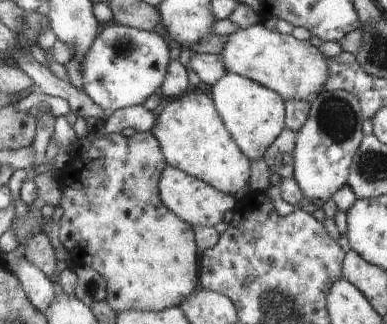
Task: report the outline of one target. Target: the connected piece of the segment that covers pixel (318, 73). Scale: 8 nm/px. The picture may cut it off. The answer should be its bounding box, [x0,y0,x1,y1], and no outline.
[221,23,330,104]

